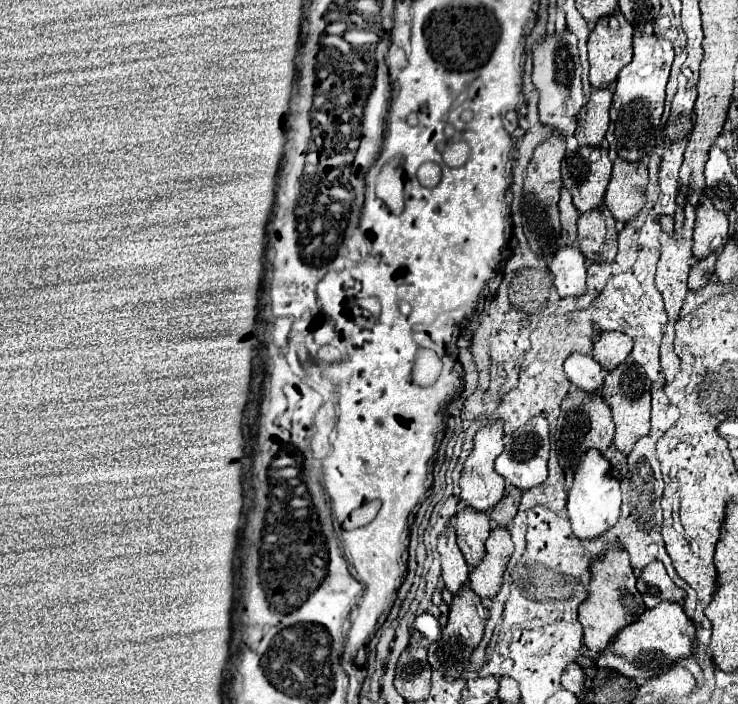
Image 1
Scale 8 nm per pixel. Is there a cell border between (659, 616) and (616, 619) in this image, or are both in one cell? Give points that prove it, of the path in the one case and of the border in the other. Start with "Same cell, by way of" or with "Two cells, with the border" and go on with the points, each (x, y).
Two cells, with the border (598, 654), (610, 646), (612, 639), (624, 627), (641, 618), (647, 608)

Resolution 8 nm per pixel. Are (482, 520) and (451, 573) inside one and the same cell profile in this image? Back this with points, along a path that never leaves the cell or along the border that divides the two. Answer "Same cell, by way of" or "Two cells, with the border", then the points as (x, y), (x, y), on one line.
Two cells, with the border (452, 522), (456, 528), (458, 547), (464, 554), (464, 559), (470, 569)

